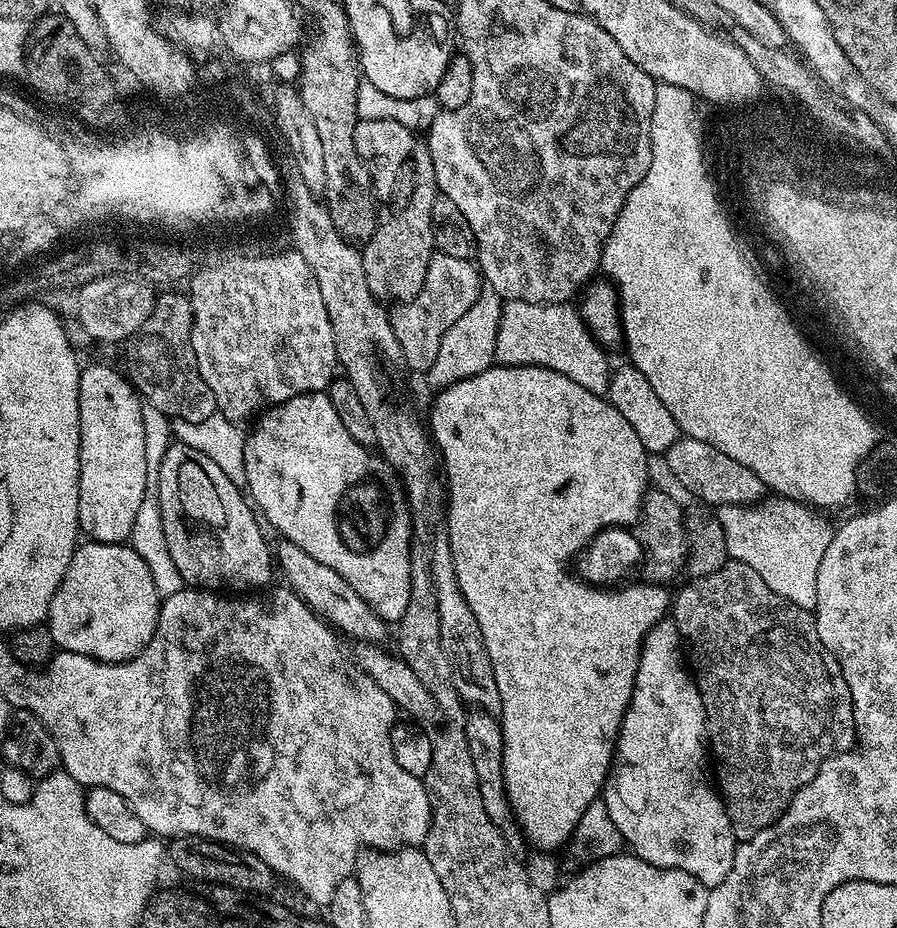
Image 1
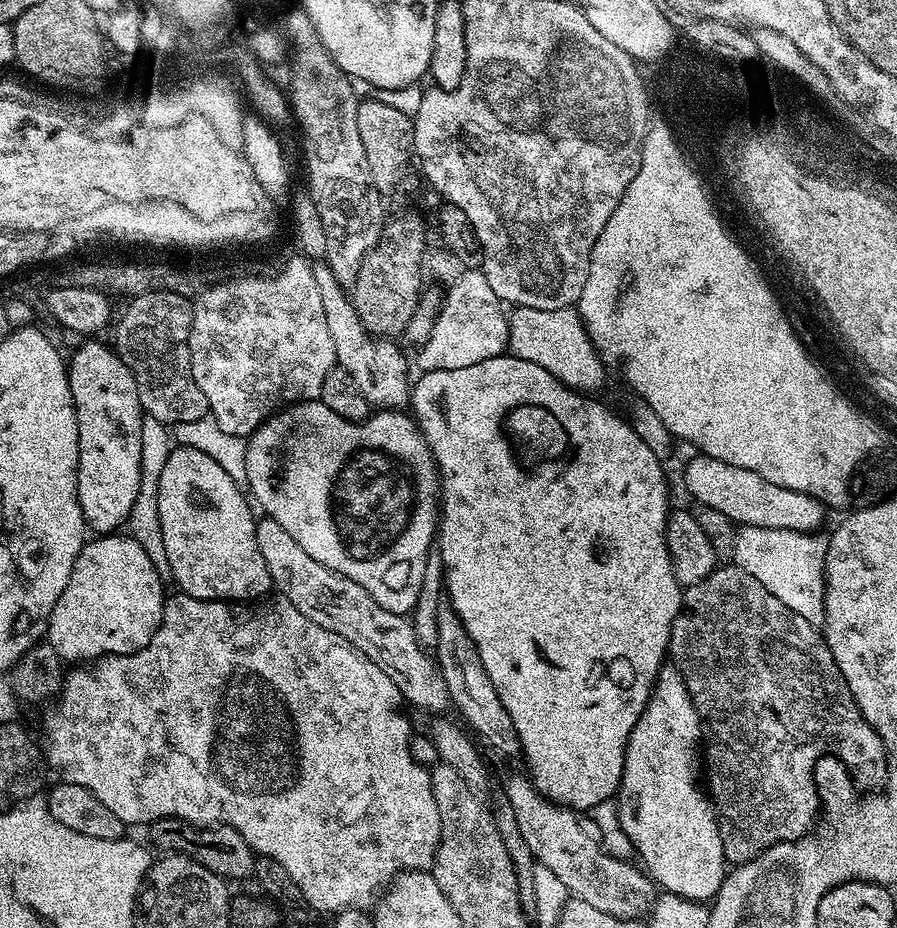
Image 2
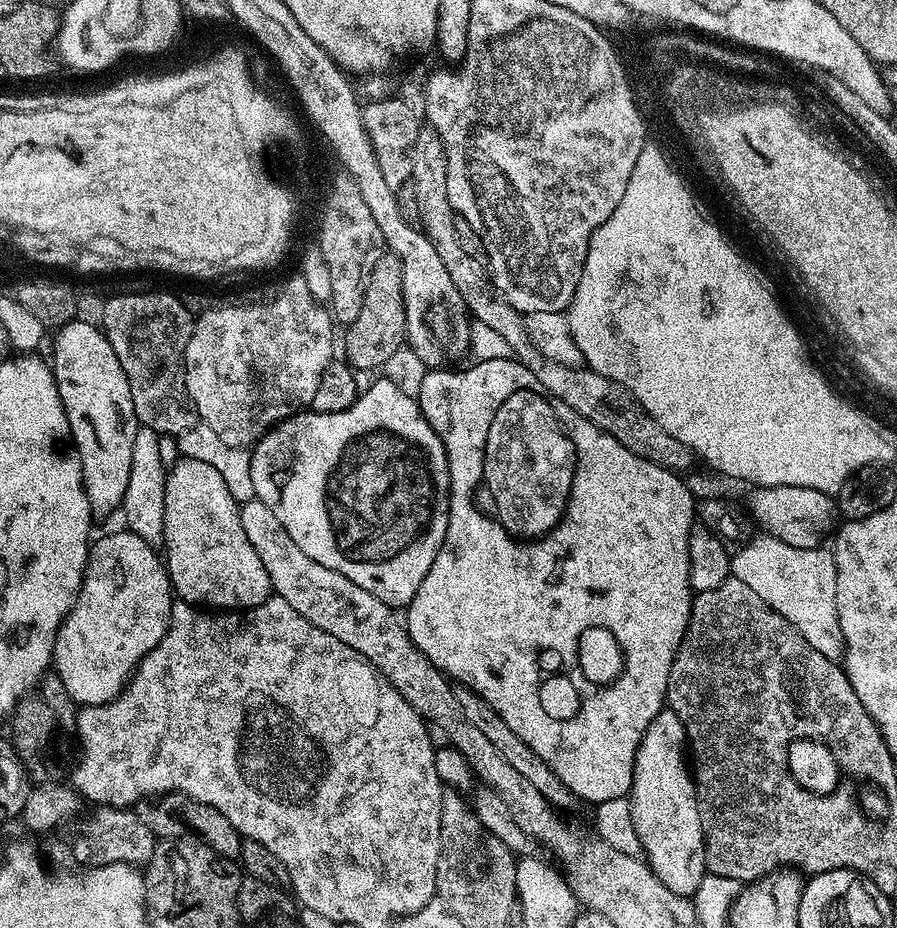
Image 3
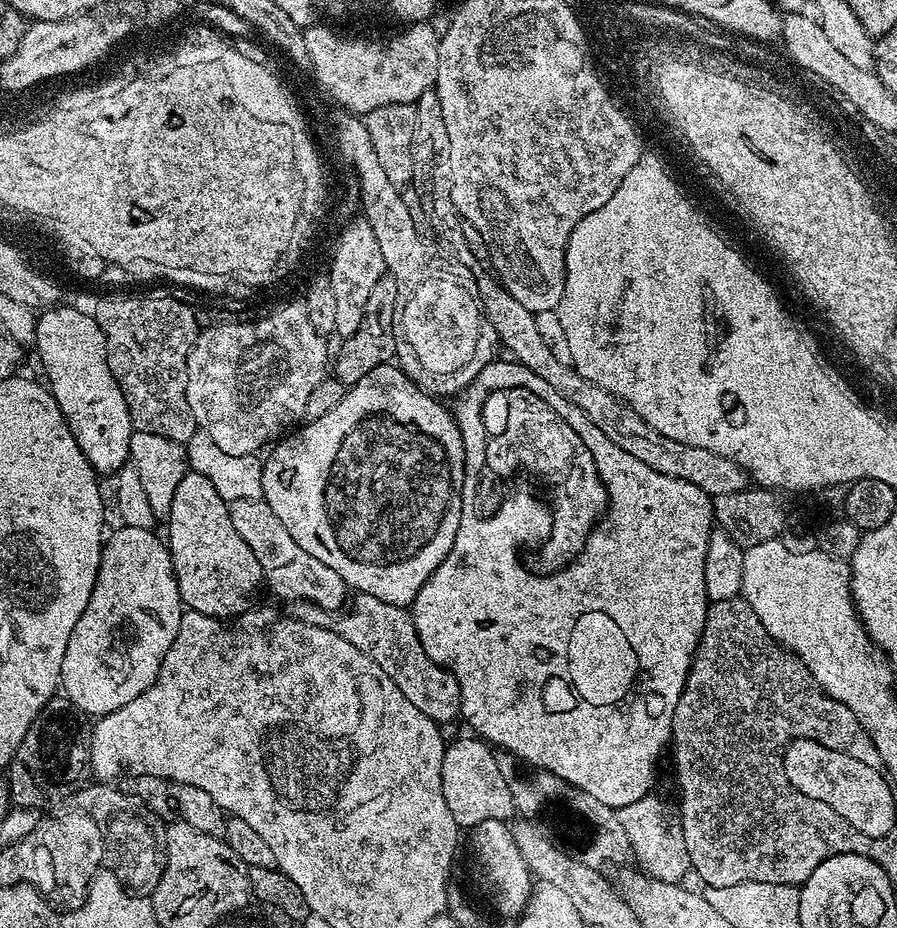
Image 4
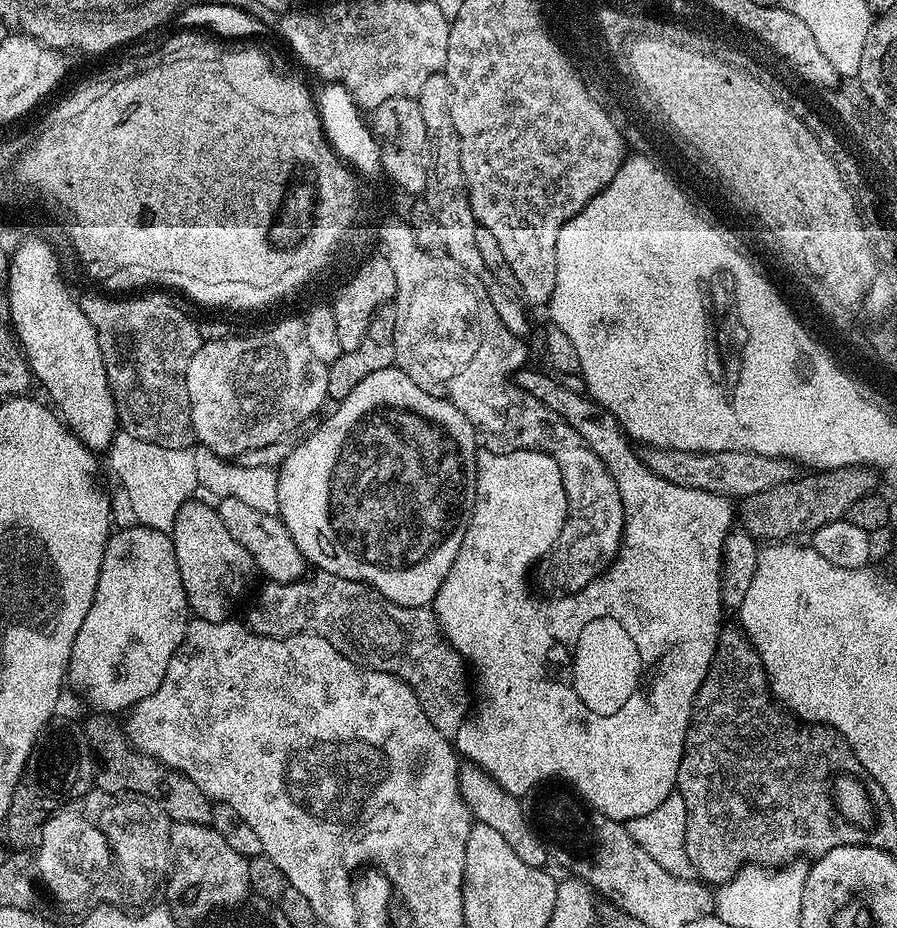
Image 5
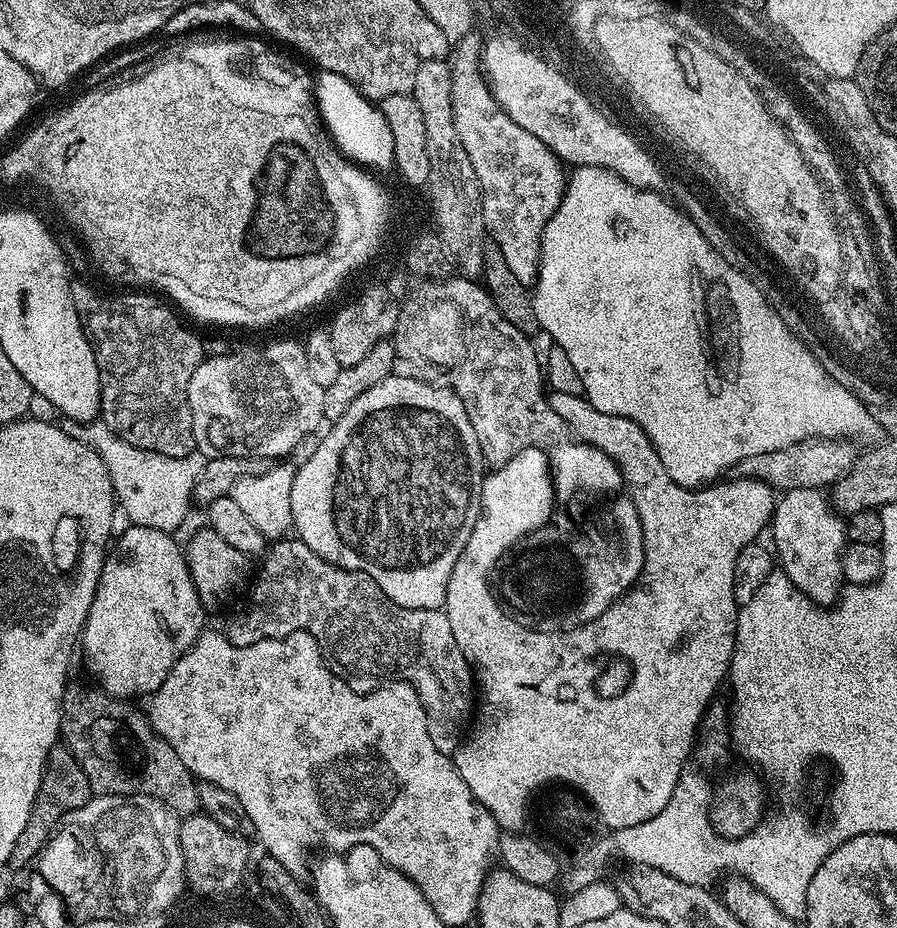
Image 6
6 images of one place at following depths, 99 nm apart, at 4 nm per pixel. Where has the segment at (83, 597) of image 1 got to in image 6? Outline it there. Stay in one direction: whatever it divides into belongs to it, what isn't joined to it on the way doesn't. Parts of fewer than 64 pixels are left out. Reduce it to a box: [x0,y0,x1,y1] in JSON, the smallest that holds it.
[82,526,206,698]

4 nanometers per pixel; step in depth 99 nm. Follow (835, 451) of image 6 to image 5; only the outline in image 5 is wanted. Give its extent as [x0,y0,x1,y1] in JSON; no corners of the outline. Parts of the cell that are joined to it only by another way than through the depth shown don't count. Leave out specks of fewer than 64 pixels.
[640,447,798,498]

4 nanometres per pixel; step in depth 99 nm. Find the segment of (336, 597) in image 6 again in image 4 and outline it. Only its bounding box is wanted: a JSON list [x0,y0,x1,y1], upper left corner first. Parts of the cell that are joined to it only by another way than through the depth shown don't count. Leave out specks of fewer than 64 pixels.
[291,592,460,725]

